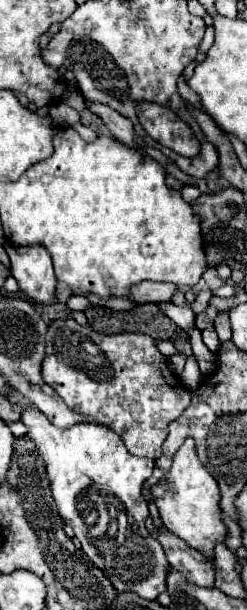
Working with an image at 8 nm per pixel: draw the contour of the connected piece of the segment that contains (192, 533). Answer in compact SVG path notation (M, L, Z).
M188 438L184 446L176 452L172 460L172 468L168 470L168 476L164 478L168 486L174 486L174 490L166 490L164 498L156 500L156 506L160 510L160 518L164 522L164 528L180 536L188 546L194 550L206 554L210 560L214 558L214 546L218 542L224 542L228 536L228 528L222 522L222 510L220 510L220 490L216 480L208 474L208 470L202 466L202 462L196 456L194 440Z

